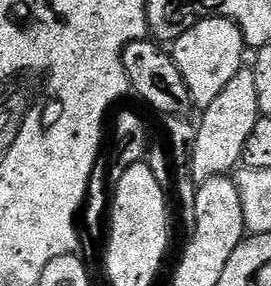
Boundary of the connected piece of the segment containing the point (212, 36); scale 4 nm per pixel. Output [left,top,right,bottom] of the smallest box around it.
[170,16,246,108]

